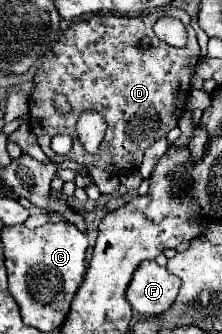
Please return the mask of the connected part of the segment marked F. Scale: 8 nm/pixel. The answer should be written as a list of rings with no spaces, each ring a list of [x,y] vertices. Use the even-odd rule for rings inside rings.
[[[145,260],[133,274],[127,300],[139,314],[157,316],[175,304],[179,288],[181,282],[175,274],[169,274],[169,270],[155,260]]]

